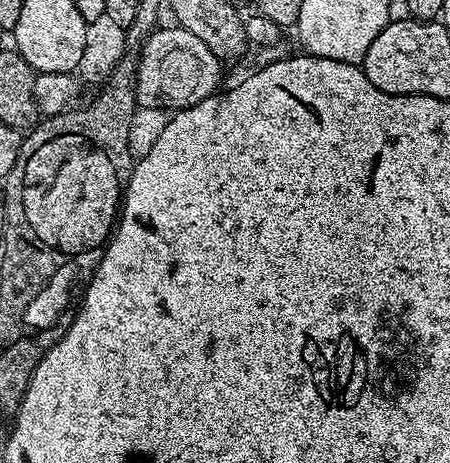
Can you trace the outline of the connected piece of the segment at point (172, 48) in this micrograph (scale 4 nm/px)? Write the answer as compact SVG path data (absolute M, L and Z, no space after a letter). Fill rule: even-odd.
M176 25L158 26L157 30L151 32L145 44L140 47L139 54L141 60L137 66L137 102L142 108L159 107L166 111L181 111L185 107L195 105L207 97L218 94L218 90L213 88L217 81L217 65L213 56L210 55L211 49L195 33Z

